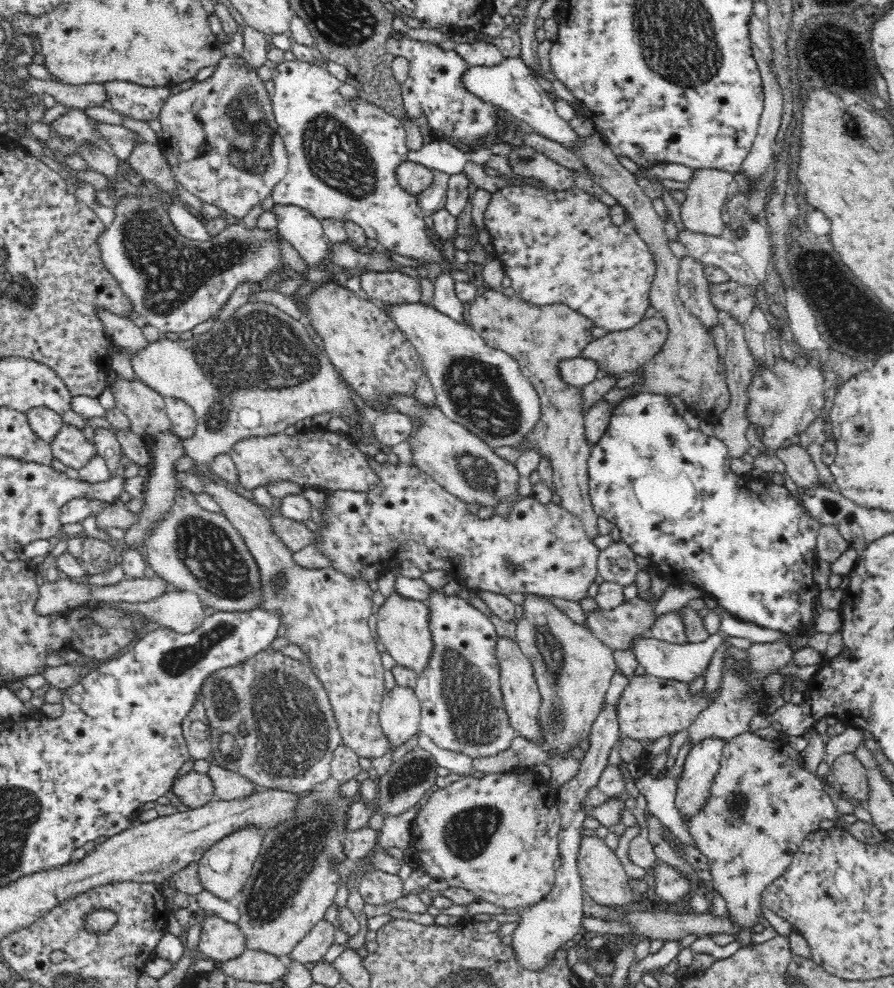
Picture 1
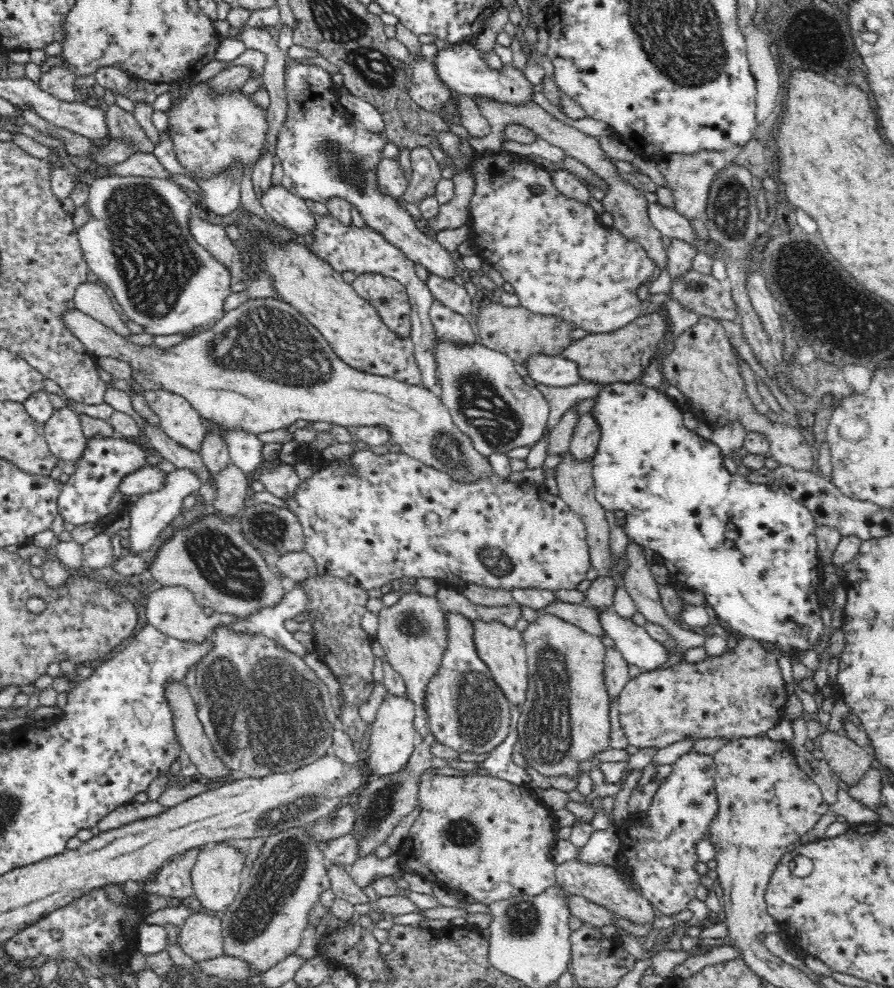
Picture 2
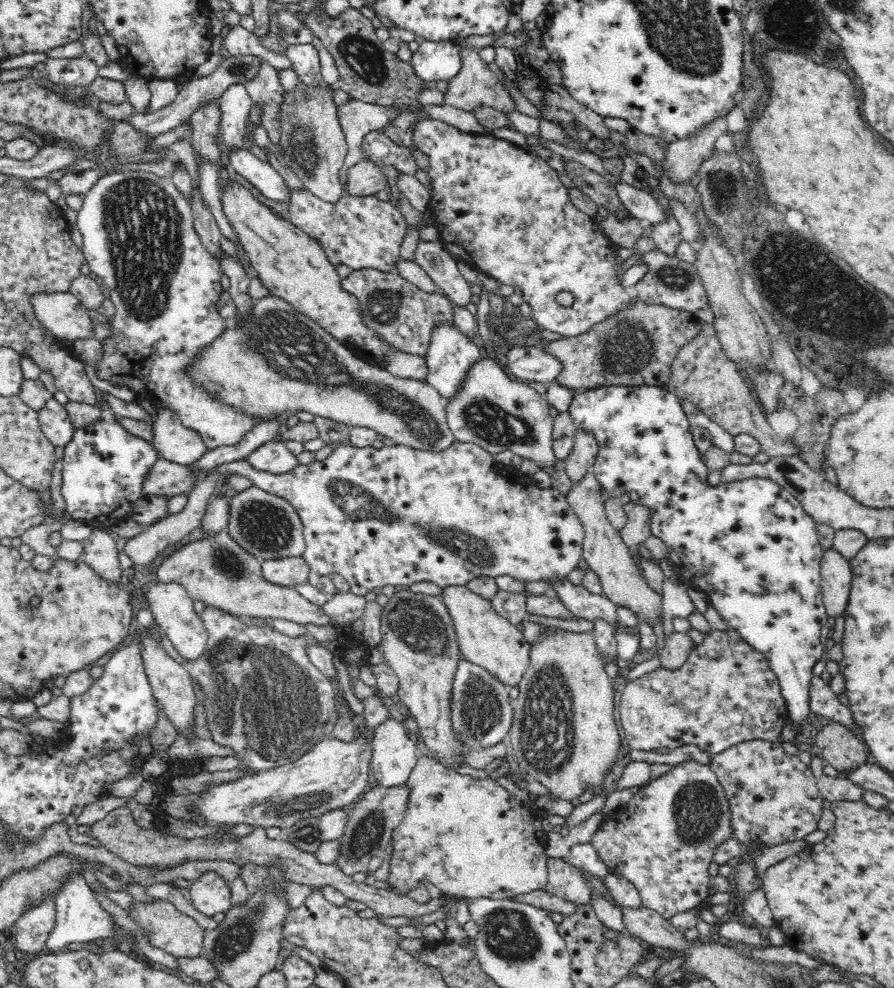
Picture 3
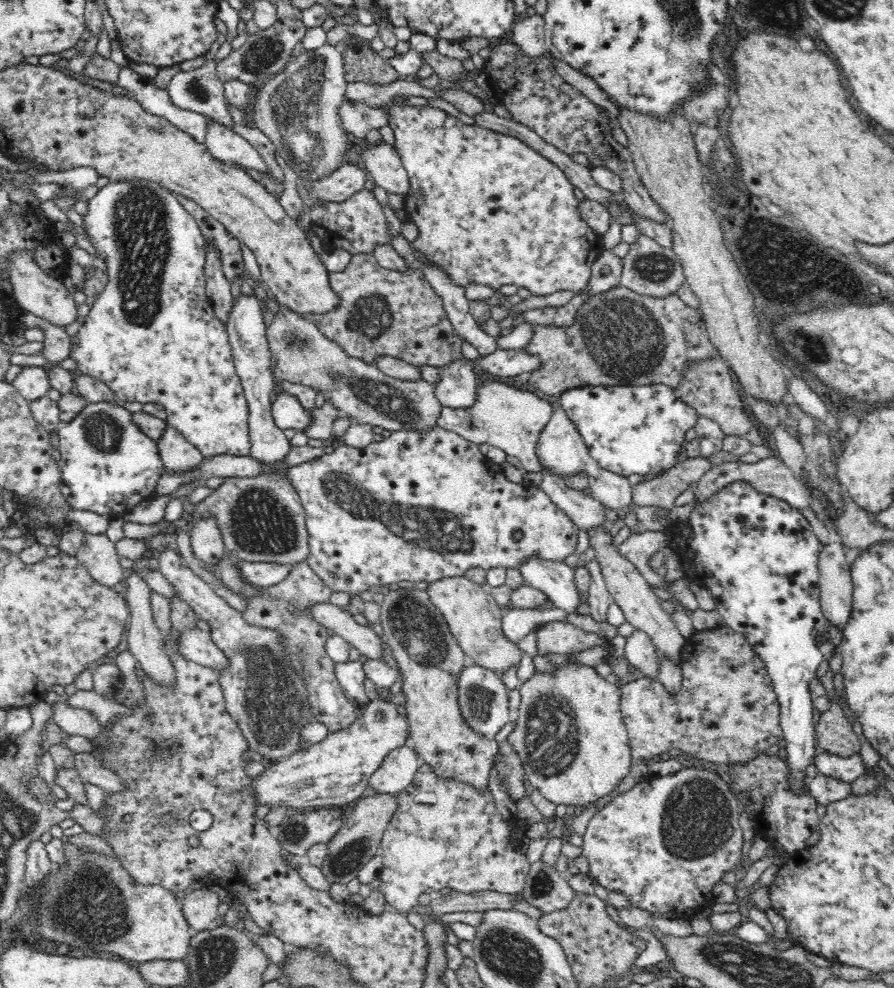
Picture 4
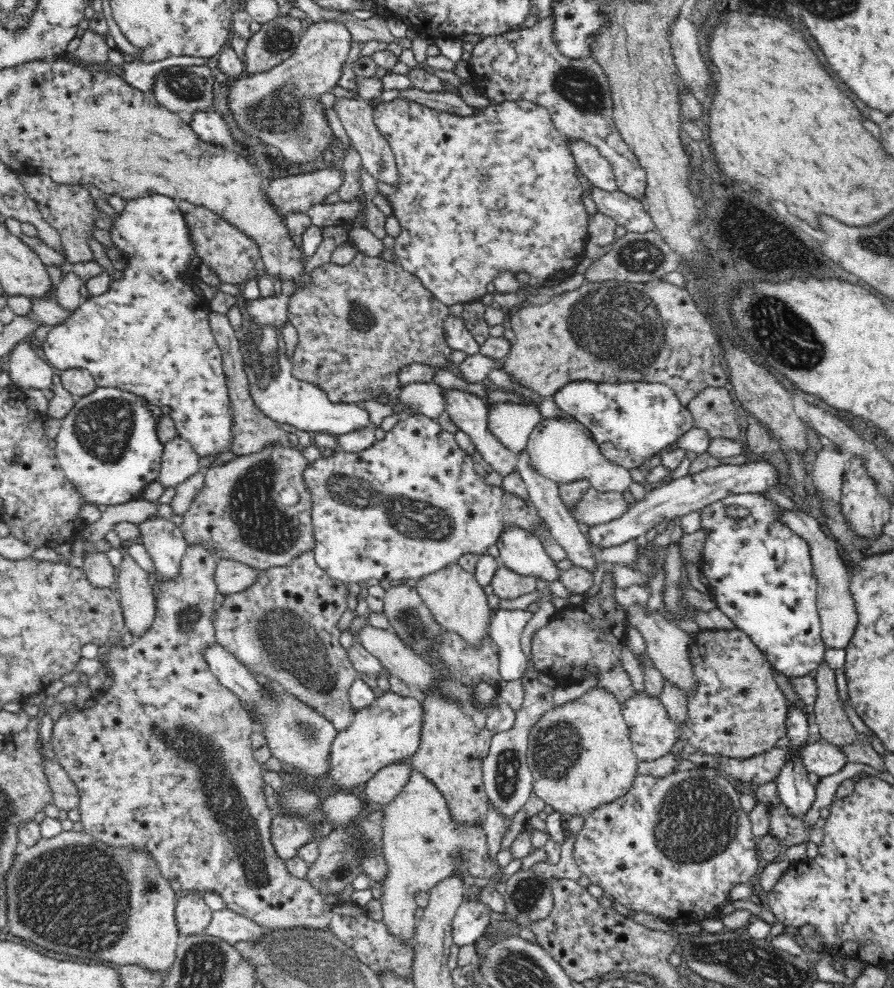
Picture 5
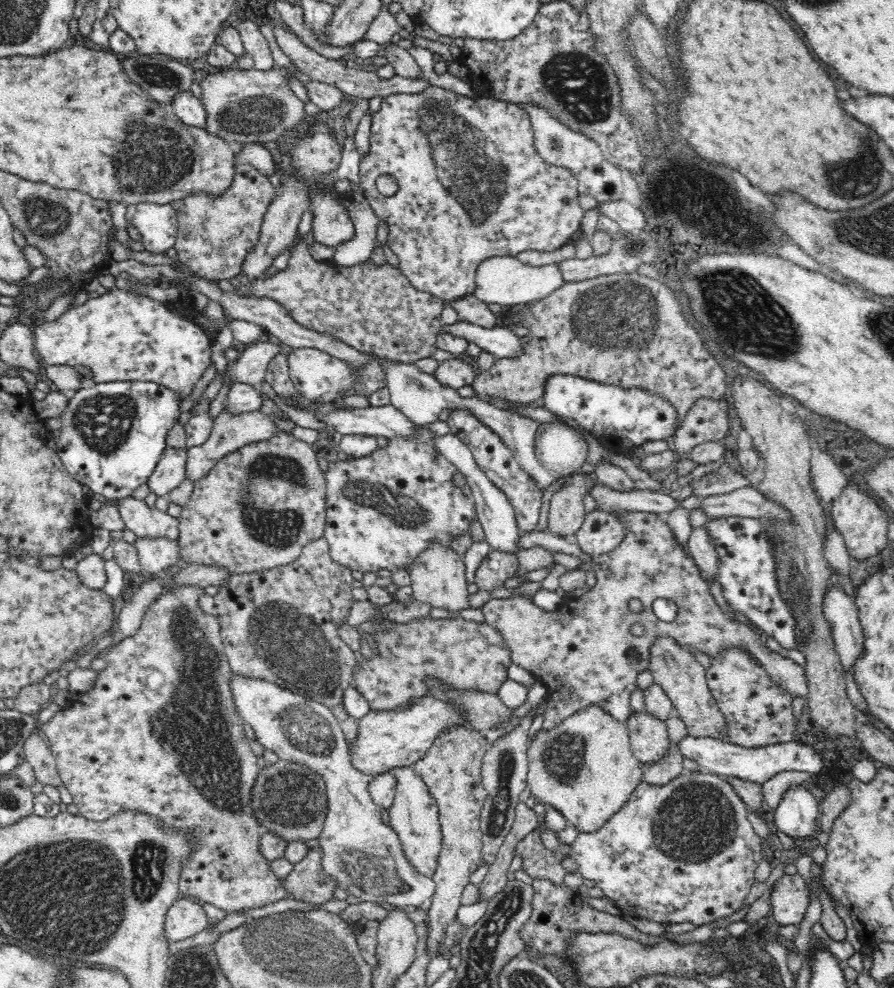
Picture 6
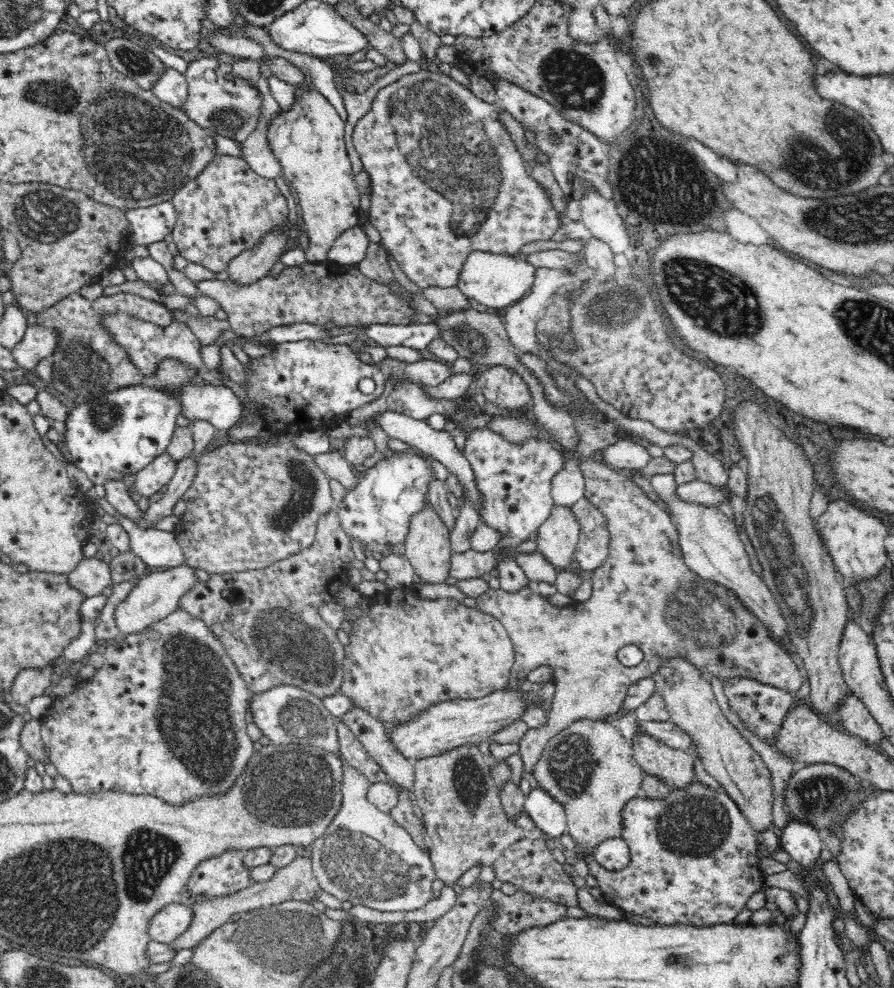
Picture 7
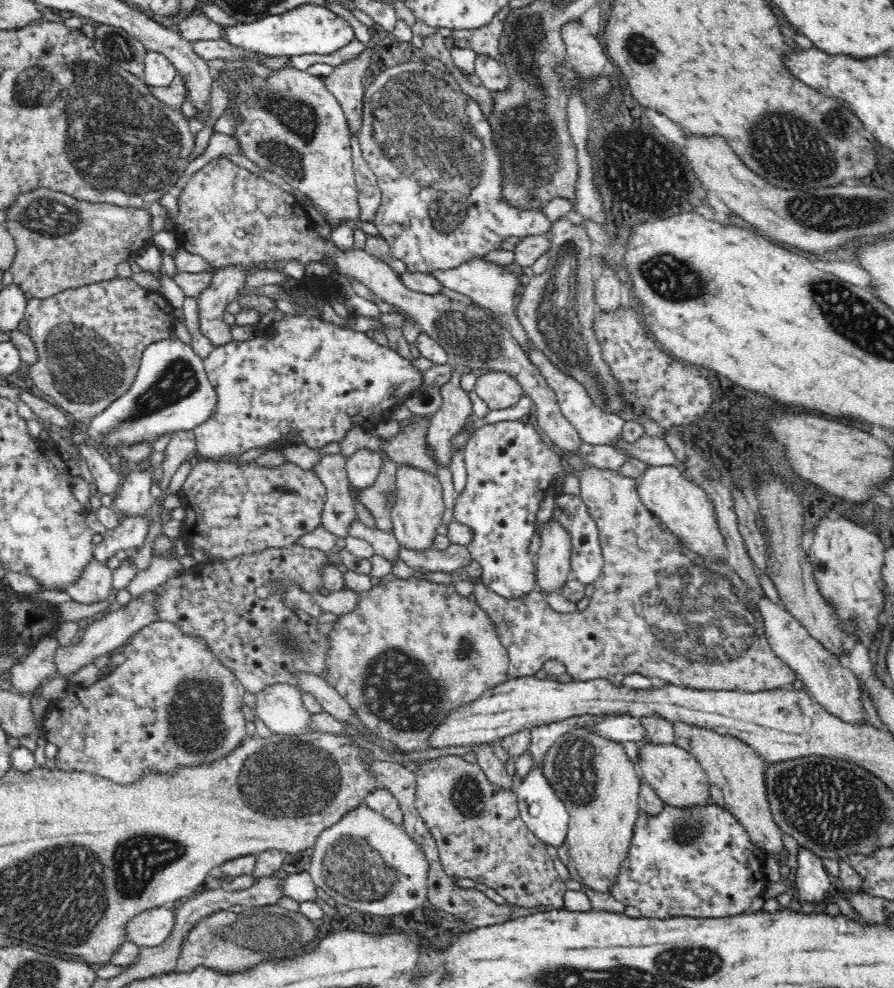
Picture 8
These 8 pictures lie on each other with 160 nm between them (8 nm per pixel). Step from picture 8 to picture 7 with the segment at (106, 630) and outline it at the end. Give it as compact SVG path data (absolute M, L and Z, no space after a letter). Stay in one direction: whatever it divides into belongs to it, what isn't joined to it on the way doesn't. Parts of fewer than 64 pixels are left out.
M182 564L163 572L152 571L138 579L130 594L116 607L115 618L120 635L137 634L148 625L174 612L179 606L179 600L200 582L195 571L196 569Z

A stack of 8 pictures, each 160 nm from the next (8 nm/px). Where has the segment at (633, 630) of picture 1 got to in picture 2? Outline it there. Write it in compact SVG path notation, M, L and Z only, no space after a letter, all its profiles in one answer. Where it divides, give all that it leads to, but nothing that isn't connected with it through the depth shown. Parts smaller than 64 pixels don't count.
M560 600L547 606L541 612L548 612L569 624L577 625L594 637L608 636L602 628L602 621L599 617L600 609L589 606L587 603L571 604Z

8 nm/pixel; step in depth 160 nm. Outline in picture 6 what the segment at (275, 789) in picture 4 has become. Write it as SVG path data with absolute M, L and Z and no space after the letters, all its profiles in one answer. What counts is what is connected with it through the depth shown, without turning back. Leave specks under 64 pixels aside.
M430 695L411 699L406 706L388 711L370 710L357 719L358 732L347 742L352 767L365 776L376 776L392 768L410 767L426 756L438 734L450 726L464 724L452 704Z

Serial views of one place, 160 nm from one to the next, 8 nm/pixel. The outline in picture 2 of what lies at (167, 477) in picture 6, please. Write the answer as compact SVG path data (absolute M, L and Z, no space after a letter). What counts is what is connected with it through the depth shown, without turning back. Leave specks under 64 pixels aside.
M144 390L146 402L158 415L162 430L175 442L198 452L206 427L186 398L163 390Z

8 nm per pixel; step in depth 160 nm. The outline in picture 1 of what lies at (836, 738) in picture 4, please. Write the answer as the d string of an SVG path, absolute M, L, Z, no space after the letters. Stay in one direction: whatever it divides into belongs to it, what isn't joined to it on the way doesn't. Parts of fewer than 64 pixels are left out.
M854 753L841 754L831 765L835 780L842 792L858 802L866 802L869 797L868 771Z

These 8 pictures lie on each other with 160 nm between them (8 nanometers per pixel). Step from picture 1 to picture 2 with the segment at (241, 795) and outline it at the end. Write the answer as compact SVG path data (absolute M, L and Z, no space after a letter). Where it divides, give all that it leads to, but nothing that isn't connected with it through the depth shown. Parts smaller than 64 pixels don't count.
M172 684L166 690L166 699L170 701L174 713L174 728L177 739L180 741L183 752L198 767L198 778L208 783L210 787L224 783L230 783L230 770L224 762L216 755L213 744L210 742L206 731L203 729L200 719L197 717L197 704L191 696L188 688L183 684Z

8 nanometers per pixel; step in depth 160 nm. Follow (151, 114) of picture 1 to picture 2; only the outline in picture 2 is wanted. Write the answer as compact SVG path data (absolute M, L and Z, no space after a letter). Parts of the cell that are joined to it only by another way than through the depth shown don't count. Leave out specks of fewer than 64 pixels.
M102 67L97 70L95 79L104 87L107 94L120 94L129 98L136 106L138 103L153 104L161 94L168 92L171 83L151 83L132 77L114 67Z

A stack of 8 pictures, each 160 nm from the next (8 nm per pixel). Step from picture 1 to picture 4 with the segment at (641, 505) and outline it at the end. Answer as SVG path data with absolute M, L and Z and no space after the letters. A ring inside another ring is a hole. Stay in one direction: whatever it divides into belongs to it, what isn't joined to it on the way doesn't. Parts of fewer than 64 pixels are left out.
M665 384L614 385L601 387L578 387L565 390L557 396L568 418L584 439L590 456L600 467L622 477L639 474L646 478L658 477L677 465L686 444L686 433L696 424L697 412L681 401L672 387ZM738 480L732 487L718 490L716 497L694 503L687 519L684 528L690 532L690 560L682 561L684 578L691 584L710 590L723 625L740 632L766 666L780 704L779 719L783 739L787 742L785 748L788 756L785 759L790 769L790 788L792 792L800 792L806 786L806 769L819 752L809 684L824 661L820 643L828 629L828 620L821 611L817 567L823 544L800 509L785 500L762 494L743 480Z

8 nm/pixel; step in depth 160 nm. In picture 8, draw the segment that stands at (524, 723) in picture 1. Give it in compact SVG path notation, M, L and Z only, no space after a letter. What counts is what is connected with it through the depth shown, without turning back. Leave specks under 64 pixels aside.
M398 465L396 472L397 501L391 511L390 531L399 540L401 547L412 551L429 551L436 548L434 540L442 524L444 501L442 485L434 475L416 467Z

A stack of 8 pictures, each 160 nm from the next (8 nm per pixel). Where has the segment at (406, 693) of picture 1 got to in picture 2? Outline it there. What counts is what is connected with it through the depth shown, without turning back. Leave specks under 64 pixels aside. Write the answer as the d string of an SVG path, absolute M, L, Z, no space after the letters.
M388 695L378 708L375 721L372 722L371 735L369 736L369 756L364 758L364 766L369 775L389 776L402 771L408 762L415 744L419 741L414 729L414 718L418 711L417 705L406 696Z

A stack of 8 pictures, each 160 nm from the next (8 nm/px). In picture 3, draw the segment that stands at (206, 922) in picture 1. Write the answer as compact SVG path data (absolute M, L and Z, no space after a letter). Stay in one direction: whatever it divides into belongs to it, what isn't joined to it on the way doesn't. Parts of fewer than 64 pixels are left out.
M158 900L154 904L137 902L129 914L132 916L132 920L135 920L144 928L146 938L149 938L152 946L162 948L162 950L166 950L168 954L172 954L172 956L176 956L178 959L201 956L207 930L200 926L194 918L176 910L174 904L169 901Z

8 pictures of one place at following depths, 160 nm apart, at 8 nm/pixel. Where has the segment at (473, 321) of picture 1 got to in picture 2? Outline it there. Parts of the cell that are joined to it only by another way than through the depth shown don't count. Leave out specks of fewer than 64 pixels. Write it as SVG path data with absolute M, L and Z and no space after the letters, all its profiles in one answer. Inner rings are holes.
M498 297L493 298L489 303L478 308L476 324L479 334L477 340L480 344L484 344L495 351L506 353L512 360L524 367L527 360L534 355L563 356L564 349L576 341L574 337L570 336L571 332L577 328L571 320L564 320L559 316L552 316L551 314L544 316L530 312L527 307L523 307L520 304L514 307L502 305ZM571 452L564 453L562 460L554 468L554 477L559 488L559 497L564 500L572 512L581 516L585 526L587 543L589 546L589 555L591 566L598 570L600 575L610 575L610 545L609 534L611 527L604 517L605 510L602 505L596 501L594 496L594 479L592 478L593 464L591 459L578 460L573 457Z

